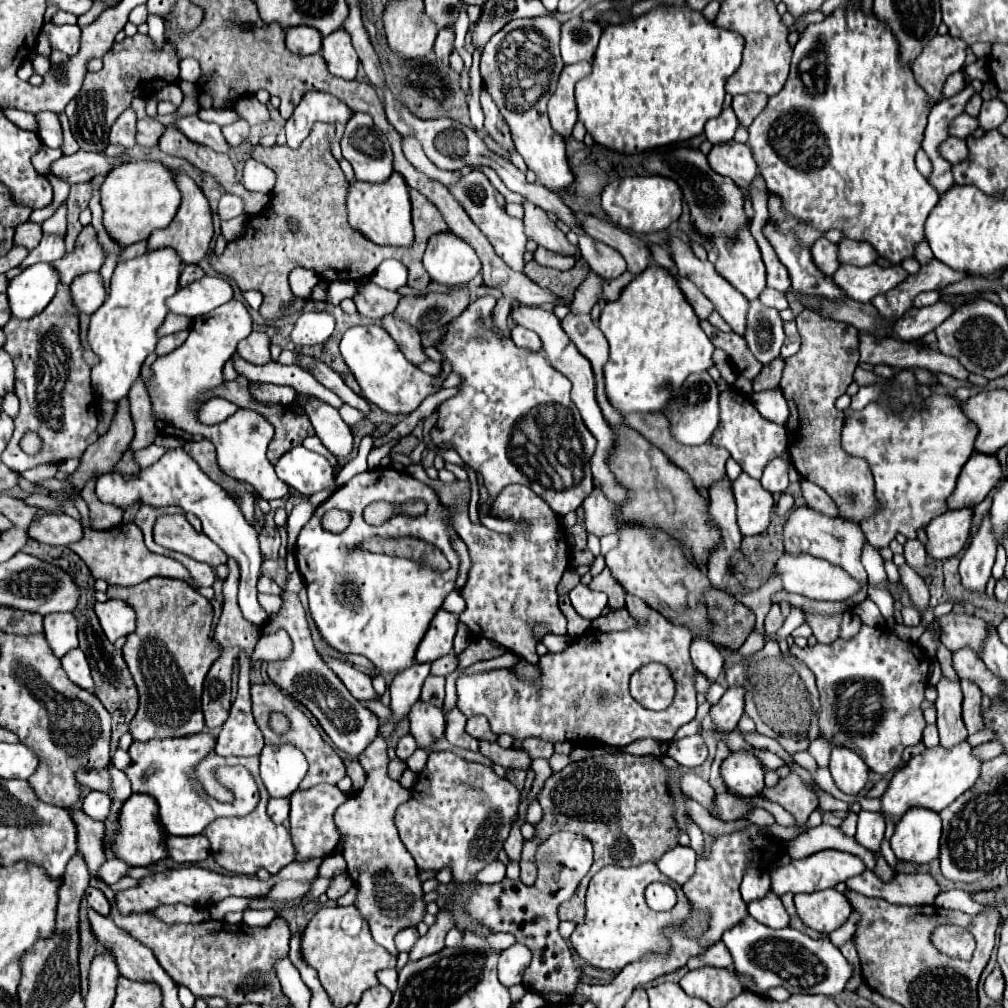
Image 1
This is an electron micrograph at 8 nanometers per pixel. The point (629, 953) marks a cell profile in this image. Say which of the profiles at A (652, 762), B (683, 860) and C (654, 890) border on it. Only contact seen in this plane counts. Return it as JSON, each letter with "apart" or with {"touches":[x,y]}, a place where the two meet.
{"A":{"touches":[597,871]},"B":{"touches":[667,876]},"C":{"touches":[673,896]}}

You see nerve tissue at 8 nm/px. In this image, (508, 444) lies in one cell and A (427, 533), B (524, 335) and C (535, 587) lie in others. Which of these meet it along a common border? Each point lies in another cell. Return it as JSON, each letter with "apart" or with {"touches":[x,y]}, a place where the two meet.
{"A":"apart","B":{"touches":[522,346]},"C":{"touches":[531,490]}}

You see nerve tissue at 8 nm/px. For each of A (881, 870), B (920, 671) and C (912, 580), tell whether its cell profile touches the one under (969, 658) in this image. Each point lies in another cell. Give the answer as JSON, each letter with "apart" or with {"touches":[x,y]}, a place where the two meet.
{"A":"apart","B":"apart","C":"apart"}

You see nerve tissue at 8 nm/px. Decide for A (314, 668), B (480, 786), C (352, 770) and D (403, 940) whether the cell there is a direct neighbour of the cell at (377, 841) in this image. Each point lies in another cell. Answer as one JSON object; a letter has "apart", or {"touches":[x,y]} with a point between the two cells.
{"A":{"touches":[367,746]},"B":{"touches":[399,835]},"C":{"touches":[365,774]},"D":{"touches":[397,933]}}

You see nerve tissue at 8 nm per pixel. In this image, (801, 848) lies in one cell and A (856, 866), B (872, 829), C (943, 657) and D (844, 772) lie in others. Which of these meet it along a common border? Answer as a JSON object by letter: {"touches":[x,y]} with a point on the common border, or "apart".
{"A":{"touches":[837,850]},"B":{"touches":[864,846]},"C":"apart","D":"apart"}

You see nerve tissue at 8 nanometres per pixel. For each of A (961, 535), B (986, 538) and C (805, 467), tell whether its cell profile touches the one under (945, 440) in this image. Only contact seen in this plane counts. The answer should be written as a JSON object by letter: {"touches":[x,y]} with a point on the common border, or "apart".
{"A":{"touches":[936,516]},"B":"apart","C":{"touches":[866,465]}}

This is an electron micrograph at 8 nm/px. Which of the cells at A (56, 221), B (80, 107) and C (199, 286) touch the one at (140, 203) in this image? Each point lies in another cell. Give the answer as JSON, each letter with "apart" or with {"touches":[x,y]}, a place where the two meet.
{"A":"apart","B":"apart","C":"apart"}

